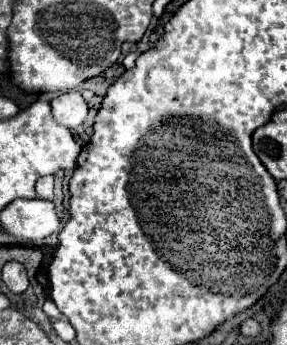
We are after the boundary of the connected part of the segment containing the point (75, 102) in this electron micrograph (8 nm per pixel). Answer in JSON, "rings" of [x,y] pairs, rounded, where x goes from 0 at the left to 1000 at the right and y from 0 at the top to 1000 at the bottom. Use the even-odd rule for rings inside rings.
{"rings":[[[233,264],[233,270],[213,270],[192,287],[178,287],[178,322],[206,357],[220,357],[226,368],[240,368],[254,380],[261,368],[275,368],[296,351],[310,310],[303,310],[296,287],[282,281],[282,270]]]}

